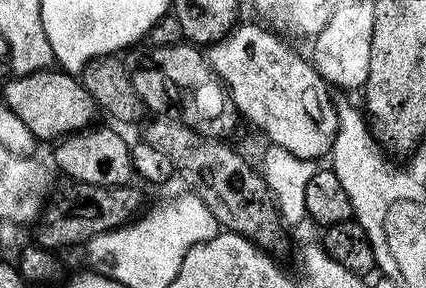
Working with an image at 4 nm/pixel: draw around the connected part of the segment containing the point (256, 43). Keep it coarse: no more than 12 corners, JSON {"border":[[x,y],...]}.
{"border":[[262,23],[207,62],[274,147],[326,157],[339,125],[324,77]]}

